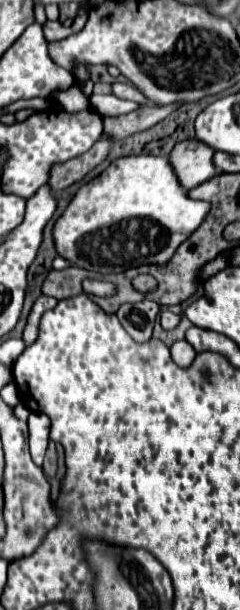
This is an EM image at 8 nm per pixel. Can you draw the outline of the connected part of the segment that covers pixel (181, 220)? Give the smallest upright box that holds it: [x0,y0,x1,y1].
[53,154,209,274]

